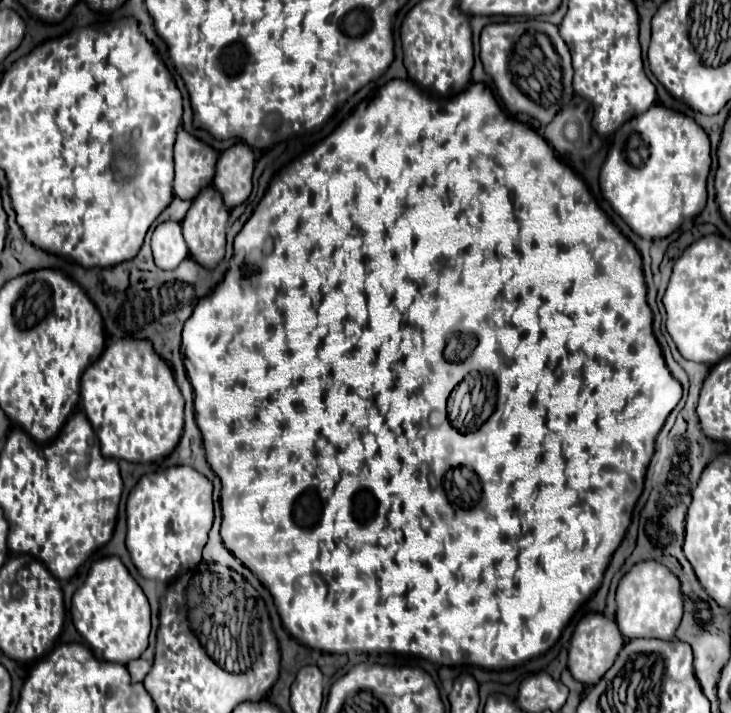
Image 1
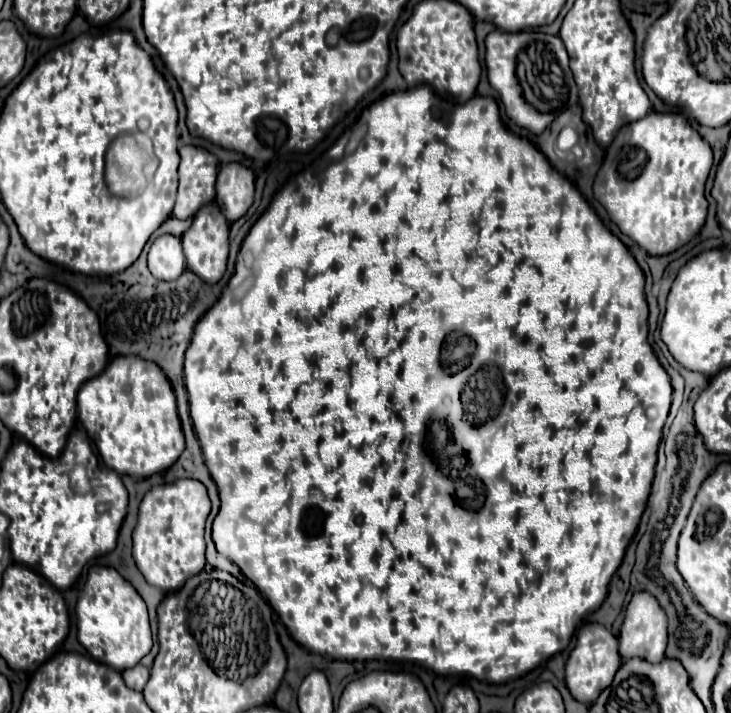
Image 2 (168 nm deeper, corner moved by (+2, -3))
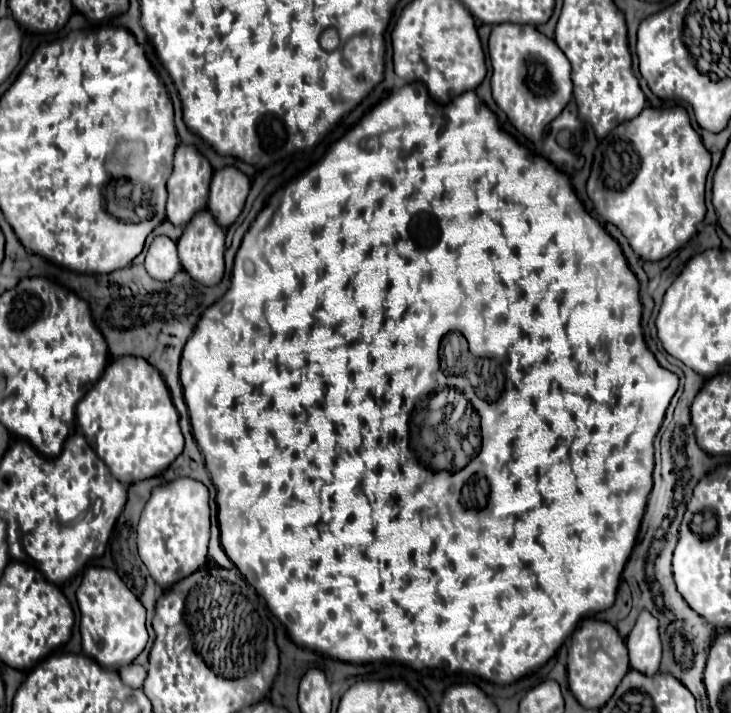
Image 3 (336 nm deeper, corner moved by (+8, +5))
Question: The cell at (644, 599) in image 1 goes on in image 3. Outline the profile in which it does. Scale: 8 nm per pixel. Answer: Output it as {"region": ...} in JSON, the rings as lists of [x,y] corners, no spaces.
{"region":[[[648,611],[640,613],[632,633],[626,639],[626,647],[632,669],[644,675],[656,675],[660,671],[662,643],[658,635],[658,621]]]}

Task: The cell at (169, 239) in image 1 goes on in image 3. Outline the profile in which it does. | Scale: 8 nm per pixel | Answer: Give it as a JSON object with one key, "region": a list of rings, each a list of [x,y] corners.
{"region":[[[164,235],[156,237],[148,247],[144,267],[152,279],[170,281],[182,269],[176,255],[176,243]]]}

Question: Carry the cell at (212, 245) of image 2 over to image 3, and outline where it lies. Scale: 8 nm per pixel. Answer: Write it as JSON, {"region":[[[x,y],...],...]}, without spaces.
{"region":[[[200,211],[192,221],[184,227],[182,237],[178,239],[178,257],[182,263],[182,269],[194,279],[200,281],[202,285],[218,285],[220,279],[224,277],[224,231],[220,225],[214,221],[210,211]]]}

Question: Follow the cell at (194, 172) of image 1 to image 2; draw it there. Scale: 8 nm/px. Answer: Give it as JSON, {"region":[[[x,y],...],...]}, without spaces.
{"region":[[[194,145],[180,147],[180,185],[174,205],[174,217],[188,219],[202,205],[214,201],[214,183],[218,175],[218,159]]]}

